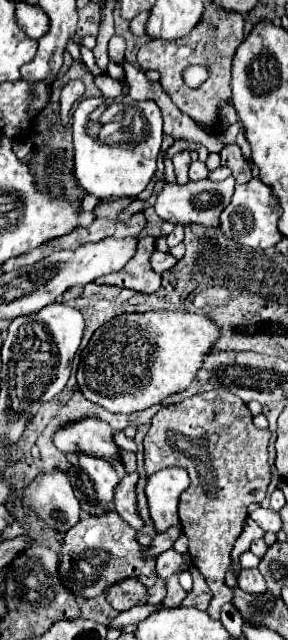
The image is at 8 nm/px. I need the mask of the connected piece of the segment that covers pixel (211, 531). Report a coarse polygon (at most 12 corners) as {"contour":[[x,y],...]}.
{"contour":[[211,390],[163,406],[145,474],[187,470],[179,518],[219,620],[247,508],[271,482],[269,432]]}

